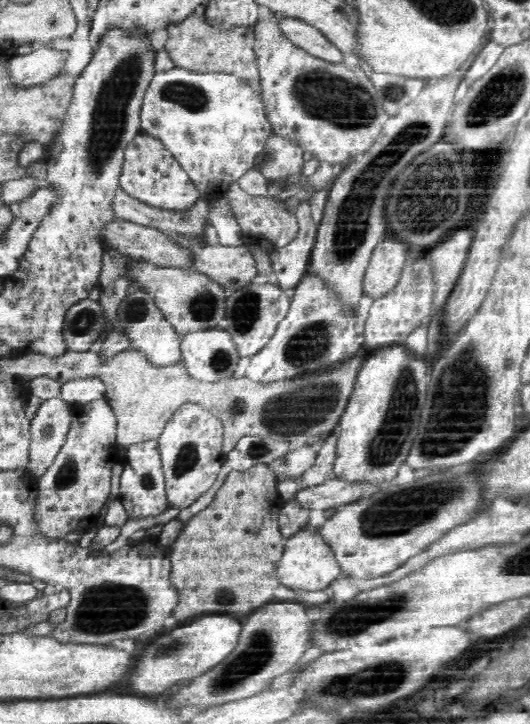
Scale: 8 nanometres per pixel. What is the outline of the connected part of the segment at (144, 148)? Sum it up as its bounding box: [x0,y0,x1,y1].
[120,133,202,214]

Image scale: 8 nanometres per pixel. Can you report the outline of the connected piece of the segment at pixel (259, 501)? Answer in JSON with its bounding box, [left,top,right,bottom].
[170,464,286,618]

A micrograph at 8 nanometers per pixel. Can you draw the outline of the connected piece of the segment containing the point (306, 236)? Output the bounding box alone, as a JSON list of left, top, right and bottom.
[268,198,326,292]

